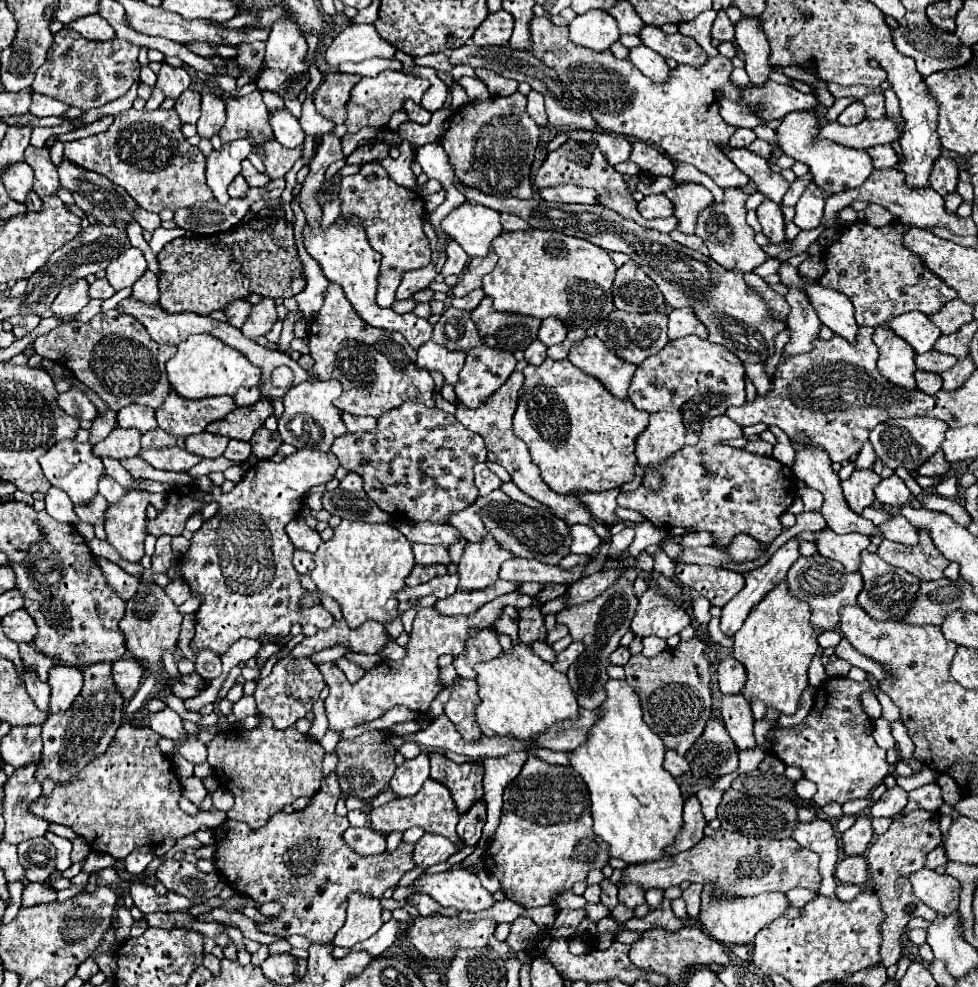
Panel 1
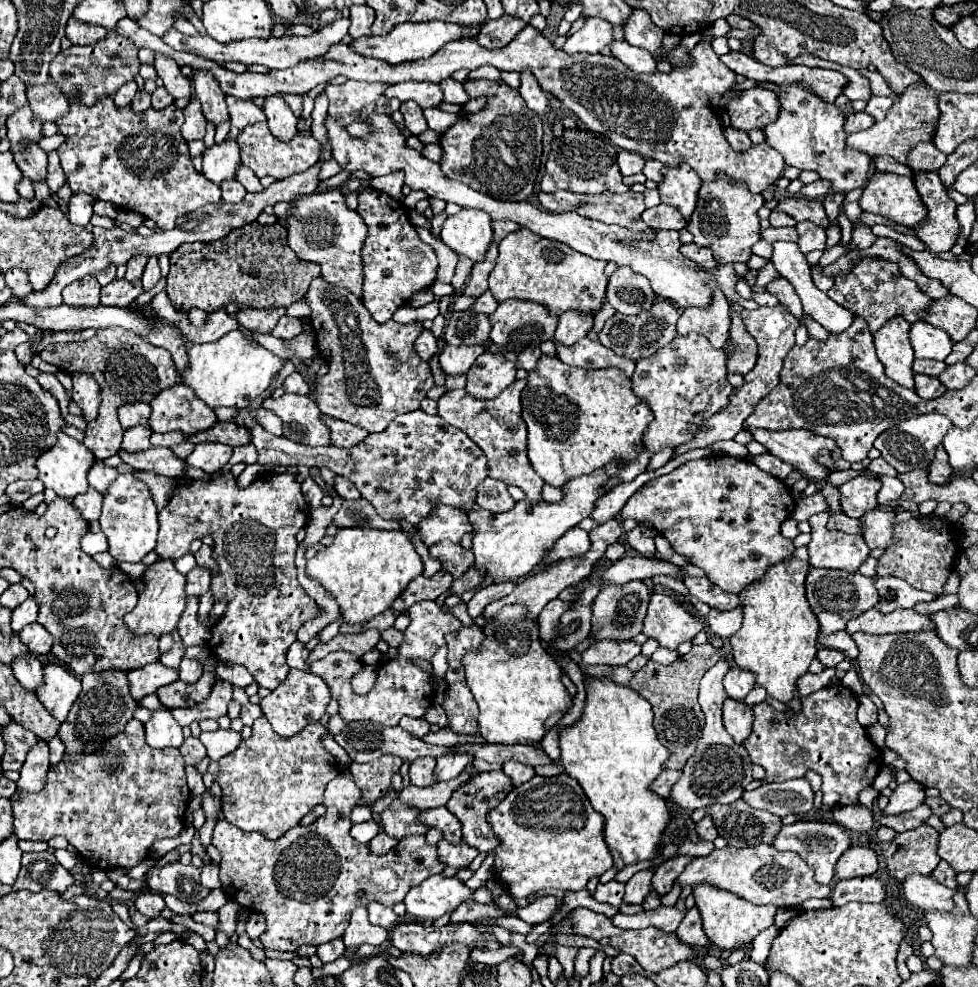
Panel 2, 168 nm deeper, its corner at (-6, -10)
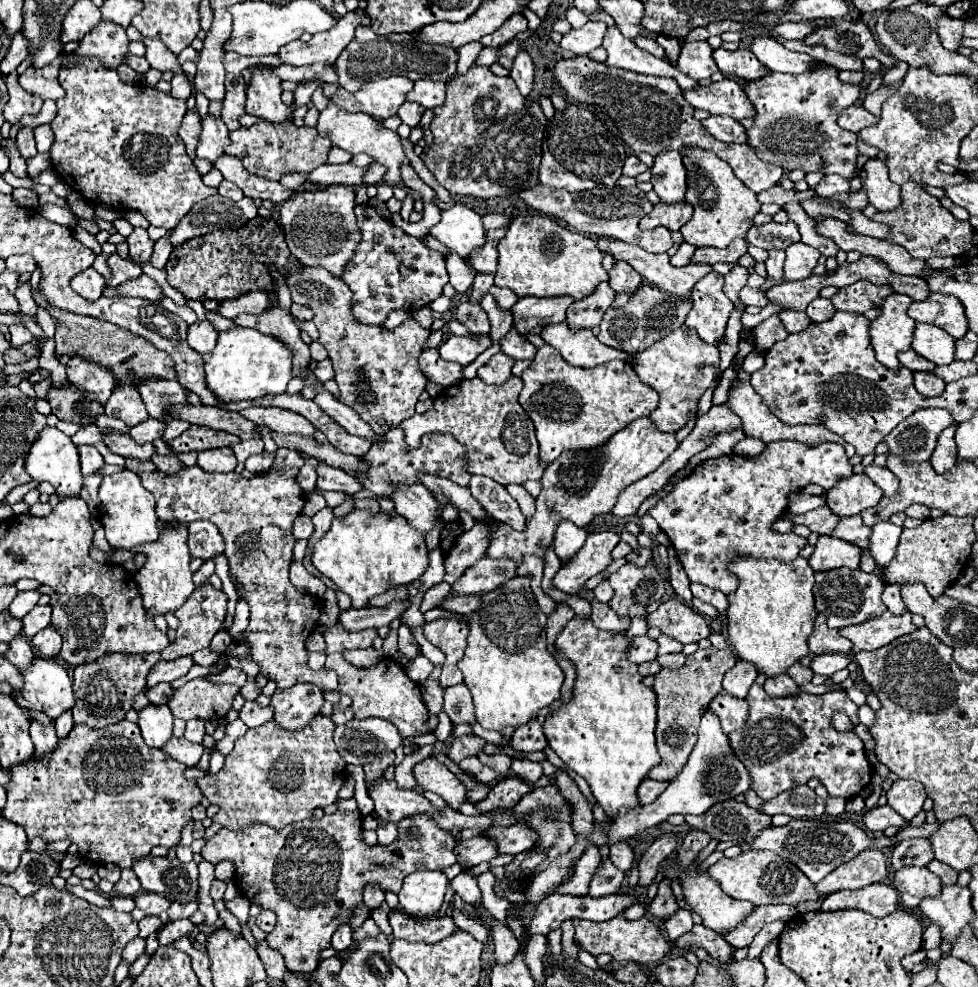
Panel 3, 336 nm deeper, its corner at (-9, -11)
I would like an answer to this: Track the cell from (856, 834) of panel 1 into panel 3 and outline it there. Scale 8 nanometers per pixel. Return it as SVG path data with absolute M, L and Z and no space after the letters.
M864 850L852 862L842 864L820 880L814 888L818 894L828 896L838 890L858 890L868 884L882 882L886 878L886 856L880 850Z

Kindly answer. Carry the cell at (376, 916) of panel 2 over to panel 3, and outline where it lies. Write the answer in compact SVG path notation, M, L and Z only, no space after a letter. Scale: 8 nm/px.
M366 884L364 886L364 904L374 910L384 902L384 890L378 884Z

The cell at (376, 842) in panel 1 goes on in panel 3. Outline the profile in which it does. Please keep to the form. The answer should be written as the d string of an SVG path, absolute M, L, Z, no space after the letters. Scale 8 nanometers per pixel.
M380 822L378 828L376 828L376 834L378 834L378 844L392 844L396 840L396 836L398 836L396 824Z

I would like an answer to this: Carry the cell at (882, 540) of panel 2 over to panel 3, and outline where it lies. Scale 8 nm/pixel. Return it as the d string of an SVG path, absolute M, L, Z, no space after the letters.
M844 516L844 518L840 518L840 522L836 524L836 528L832 530L830 536L846 540L846 542L862 548L862 550L868 550L870 534L872 534L872 530L868 526L864 526L860 516L850 516L850 518Z

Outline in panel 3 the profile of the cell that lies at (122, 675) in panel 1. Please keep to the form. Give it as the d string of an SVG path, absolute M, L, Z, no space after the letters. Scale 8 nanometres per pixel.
M184 656L178 660L170 660L170 662L158 662L150 674L148 674L148 688L160 684L160 682L174 682L182 676L188 674L188 670L192 668L192 656Z

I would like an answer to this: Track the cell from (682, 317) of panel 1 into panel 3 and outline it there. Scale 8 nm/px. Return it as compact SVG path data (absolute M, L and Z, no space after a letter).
M710 272L692 288L694 306L686 316L686 326L694 328L708 344L716 344L724 336L728 316L734 310L734 304L722 292L722 284L724 276Z

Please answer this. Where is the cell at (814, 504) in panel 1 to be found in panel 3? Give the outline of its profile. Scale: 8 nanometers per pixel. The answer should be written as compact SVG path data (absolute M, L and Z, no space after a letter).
M818 536L816 550L808 558L808 564L814 572L824 572L840 566L856 570L860 564L860 548L832 536Z

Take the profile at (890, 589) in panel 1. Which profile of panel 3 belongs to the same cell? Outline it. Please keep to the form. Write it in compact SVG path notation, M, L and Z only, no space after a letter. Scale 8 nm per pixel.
M888 584L882 592L882 602L886 604L886 608L892 612L892 614L904 614L906 612L906 606L902 602L902 596L900 596L900 586L898 584Z

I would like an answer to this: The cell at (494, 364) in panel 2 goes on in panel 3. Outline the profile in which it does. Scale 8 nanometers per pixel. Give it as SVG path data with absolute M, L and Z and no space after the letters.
M498 352L478 370L478 378L486 384L504 384L512 376L512 366L514 360L504 352Z

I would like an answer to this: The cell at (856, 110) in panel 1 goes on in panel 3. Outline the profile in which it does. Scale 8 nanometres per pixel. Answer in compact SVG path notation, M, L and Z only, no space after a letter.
M850 106L844 112L840 112L838 116L838 126L844 130L852 130L852 132L860 132L862 128L874 126L878 122L878 116L870 114L866 108L862 106Z

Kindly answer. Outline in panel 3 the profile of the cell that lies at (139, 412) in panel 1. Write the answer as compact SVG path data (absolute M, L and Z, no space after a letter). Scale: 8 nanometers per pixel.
M118 382L116 388L112 390L112 396L106 402L106 416L120 418L128 426L136 426L150 418L136 388L124 382Z

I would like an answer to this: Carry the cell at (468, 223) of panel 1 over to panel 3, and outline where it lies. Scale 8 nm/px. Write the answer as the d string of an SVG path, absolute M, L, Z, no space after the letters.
M456 202L452 208L440 212L440 222L428 230L430 236L440 240L448 250L458 256L468 256L486 240L482 218L468 206Z

